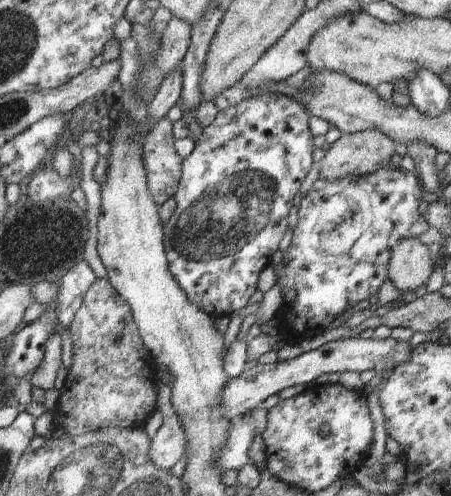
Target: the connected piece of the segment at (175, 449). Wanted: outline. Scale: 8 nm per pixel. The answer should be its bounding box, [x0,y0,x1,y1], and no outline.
[149,384,185,469]

